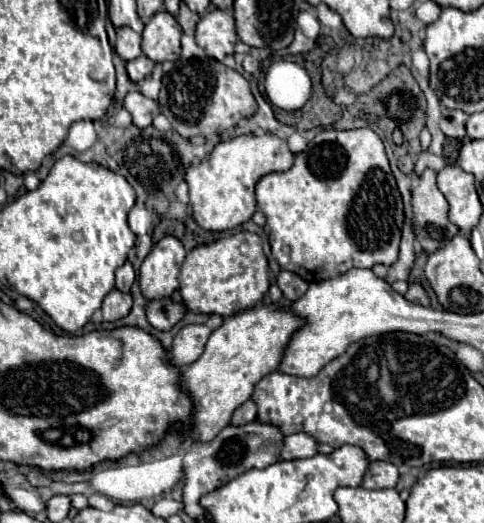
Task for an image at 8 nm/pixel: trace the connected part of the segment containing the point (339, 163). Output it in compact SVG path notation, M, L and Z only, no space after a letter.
M362 127L362 129L350 129L350 131L338 131L338 129L324 129L322 133L318 133L314 137L314 141L308 143L306 151L298 153L294 157L294 165L288 169L288 171L282 171L282 173L268 173L264 175L258 183L256 183L256 201L258 201L258 207L262 209L264 217L266 217L266 223L270 227L270 247L272 247L272 255L276 257L278 265L286 271L292 271L296 275L300 275L302 279L306 279L308 283L314 283L314 281L324 281L324 279L330 279L330 277L336 277L340 273L346 273L354 267L374 267L376 263L382 263L382 265L392 265L396 259L398 259L398 243L400 243L400 229L402 229L402 223L404 223L404 209L402 209L402 199L400 199L400 193L398 193L398 187L396 187L396 181L394 181L394 175L390 171L390 165L388 165L388 157L386 157L386 151L384 151L384 143L382 139L368 127Z

